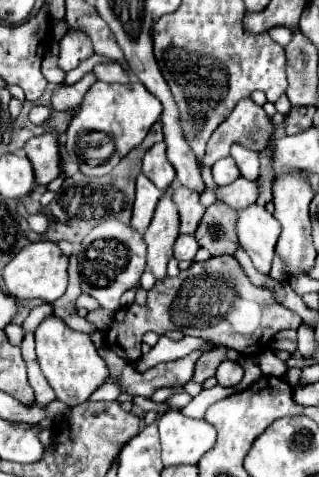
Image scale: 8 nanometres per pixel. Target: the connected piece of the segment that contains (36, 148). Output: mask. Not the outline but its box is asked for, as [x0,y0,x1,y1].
[25,131,61,185]

